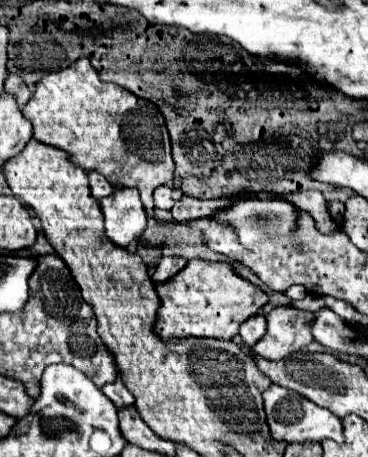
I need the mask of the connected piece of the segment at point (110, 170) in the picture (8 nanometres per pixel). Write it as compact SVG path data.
M78 58L64 70L48 72L36 84L36 92L22 112L32 122L38 142L62 148L74 164L86 172L98 170L112 186L138 188L148 216L154 216L150 212L154 208L154 188L174 178L170 134L158 106L138 98L124 86L102 82L90 60Z

